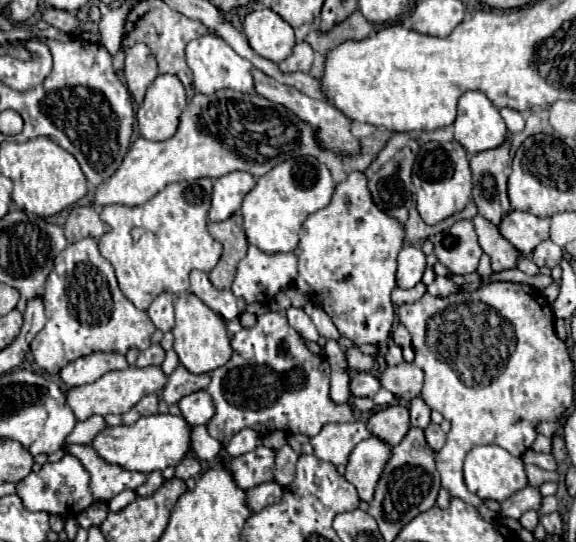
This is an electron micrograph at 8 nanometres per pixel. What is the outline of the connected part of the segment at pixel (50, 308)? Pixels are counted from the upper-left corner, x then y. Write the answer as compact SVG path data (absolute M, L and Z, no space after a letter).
M86 237L86 239L80 239L72 245L68 245L54 259L54 269L46 281L46 293L42 299L44 299L44 311L46 311L48 321L46 321L44 329L30 343L30 349L32 349L34 361L52 375L58 375L60 369L66 367L70 361L90 355L94 351L112 351L112 353L120 353L120 355L126 355L126 351L132 347L142 351L142 349L150 347L150 337L156 331L148 313L136 309L134 303L122 295L122 291L116 283L112 265L100 255L98 243L92 237Z

